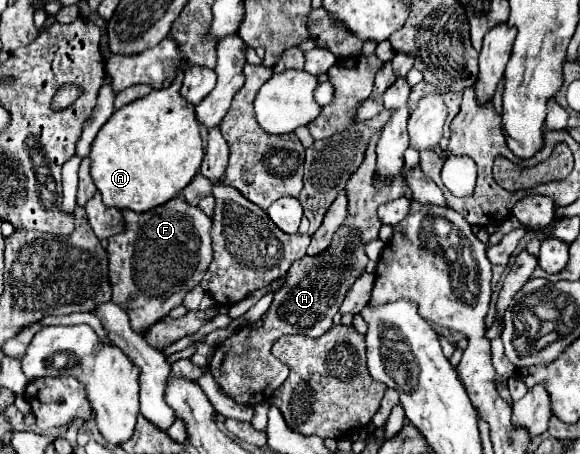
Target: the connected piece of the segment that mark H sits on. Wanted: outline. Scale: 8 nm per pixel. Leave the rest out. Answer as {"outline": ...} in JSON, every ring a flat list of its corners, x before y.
{"outline":[[378,136,372,138,366,150,366,158,358,168,358,172,352,174,350,180,346,182,348,216,342,222,342,226,334,232,332,244,318,256,304,256,302,260,294,262,288,270,288,278,284,286,278,292,274,292,274,300,268,312,256,324,236,332,224,344,216,346,216,352,212,354,208,364,210,372,214,380,220,384,220,388,238,404,254,406,262,400,268,402,272,398,272,392,288,378,290,372,286,364,276,360,270,354,274,340,278,340,282,334,306,334,312,338,322,336,334,324,332,318,340,310,342,300,348,294,348,288,364,272,368,264,368,256,364,248,368,242,378,238,378,232,382,228,382,222,378,218,378,208,386,202,402,198,406,186,404,178,400,176,396,178,396,182,392,182,388,188,382,188,380,192,372,188,372,176,376,170,376,152,374,152,376,142]]}

